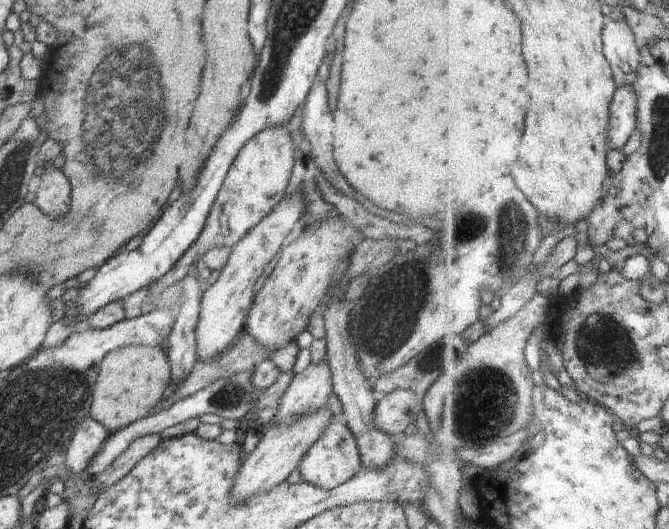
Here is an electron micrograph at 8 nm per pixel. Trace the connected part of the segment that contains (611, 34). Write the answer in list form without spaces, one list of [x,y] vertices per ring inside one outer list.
[[[609,19],[604,39],[606,56],[613,63],[618,88],[626,84],[635,86],[643,59],[634,29],[626,19],[622,21]]]

